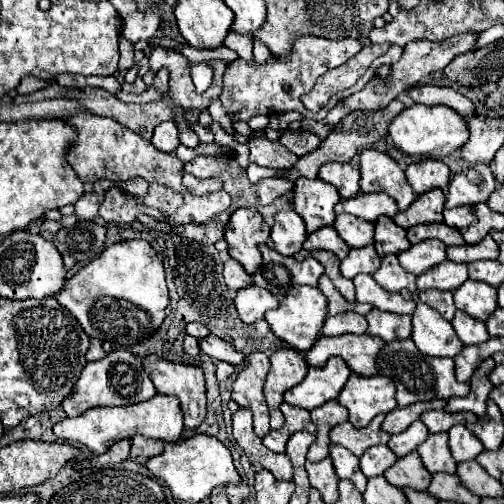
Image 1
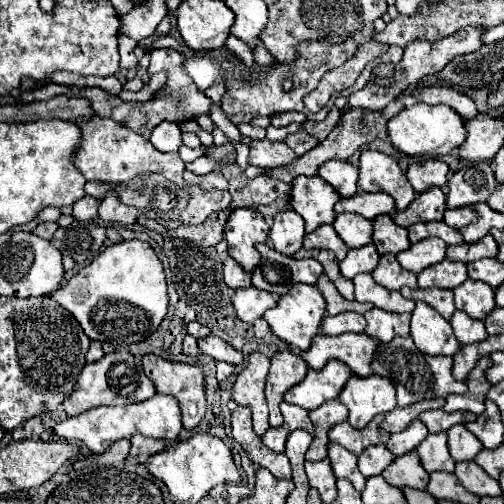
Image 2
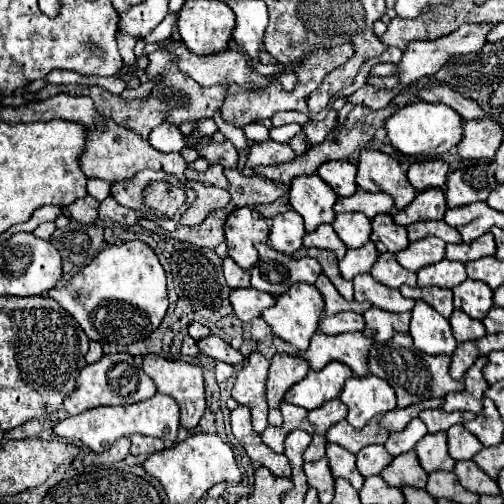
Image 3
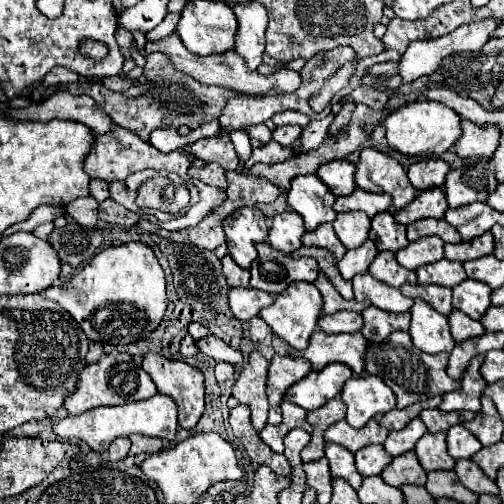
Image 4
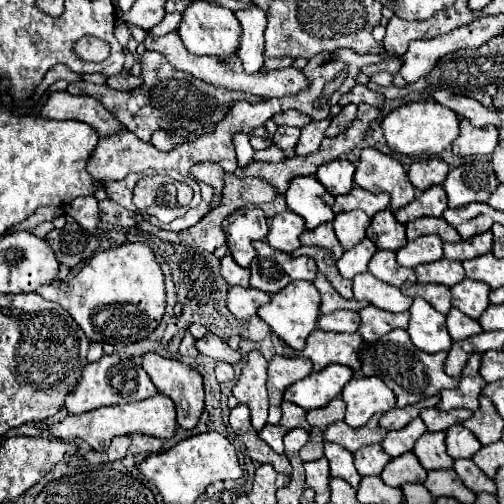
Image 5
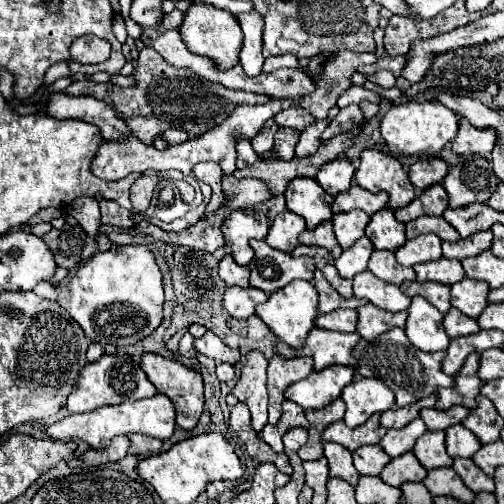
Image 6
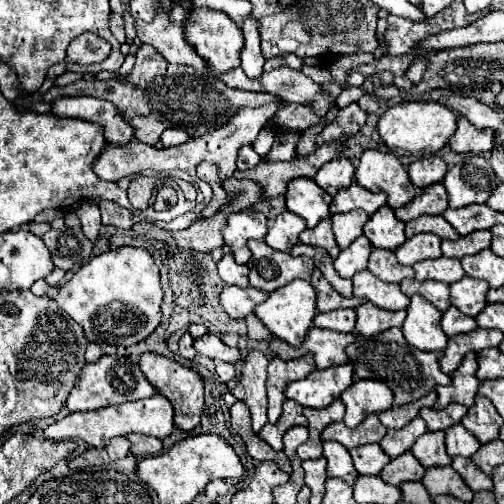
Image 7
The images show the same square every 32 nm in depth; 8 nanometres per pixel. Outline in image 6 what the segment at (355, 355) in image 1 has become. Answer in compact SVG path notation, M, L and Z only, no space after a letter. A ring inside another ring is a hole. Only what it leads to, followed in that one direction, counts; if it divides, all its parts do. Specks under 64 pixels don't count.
M314 328L304 348L294 350L284 342L278 342L274 348L282 358L296 358L296 356L312 356L316 362L316 370L328 368L332 364L344 364L344 366L356 366L356 360L352 360L352 348L360 342L360 336L354 334L342 334L342 332L330 332Z

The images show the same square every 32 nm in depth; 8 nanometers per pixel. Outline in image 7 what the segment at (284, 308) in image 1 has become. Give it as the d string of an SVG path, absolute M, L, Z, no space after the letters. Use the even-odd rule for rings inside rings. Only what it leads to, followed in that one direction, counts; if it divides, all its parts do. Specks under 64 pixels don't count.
M292 280L284 288L272 292L266 302L258 304L254 314L266 324L266 328L280 340L288 342L290 346L300 346L306 332L312 328L312 320L316 316L316 290L306 280Z

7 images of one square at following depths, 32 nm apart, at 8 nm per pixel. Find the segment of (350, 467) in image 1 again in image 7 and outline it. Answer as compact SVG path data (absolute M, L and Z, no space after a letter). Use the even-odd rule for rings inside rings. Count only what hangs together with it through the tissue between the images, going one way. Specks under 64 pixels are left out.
M324 442L324 458L328 460L328 476L342 478L350 486L356 482L358 472L352 464L350 452L338 442Z

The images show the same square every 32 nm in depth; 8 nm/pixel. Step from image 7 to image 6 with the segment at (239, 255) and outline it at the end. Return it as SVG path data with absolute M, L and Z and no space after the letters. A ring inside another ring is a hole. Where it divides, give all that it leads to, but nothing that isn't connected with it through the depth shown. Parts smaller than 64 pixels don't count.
M236 210L224 220L222 232L224 232L226 244L232 250L234 260L240 266L246 266L254 258L254 252L250 248L250 240L252 238L260 238L260 240L266 238L268 218L260 210L254 210L254 212Z

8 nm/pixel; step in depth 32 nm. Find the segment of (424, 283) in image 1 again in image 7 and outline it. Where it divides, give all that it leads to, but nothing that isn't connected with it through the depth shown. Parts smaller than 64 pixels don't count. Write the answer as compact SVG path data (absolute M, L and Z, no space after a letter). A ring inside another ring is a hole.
M440 256L436 260L424 260L414 266L416 280L436 280L444 284L452 284L464 278L464 270L460 266L460 260L452 260L446 256Z

